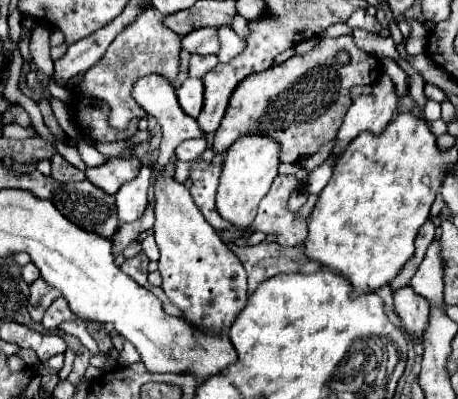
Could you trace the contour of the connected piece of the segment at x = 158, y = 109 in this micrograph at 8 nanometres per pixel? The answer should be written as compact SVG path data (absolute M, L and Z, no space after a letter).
M151 75L151 77L139 79L139 81L135 83L135 87L133 87L133 97L135 97L135 101L139 101L139 105L141 105L149 115L153 115L153 117L159 121L159 125L161 125L161 129L163 129L161 149L159 149L161 153L159 153L159 159L157 159L159 167L165 167L165 165L167 165L167 161L173 157L175 147L177 147L179 143L183 143L183 141L187 141L187 139L205 137L205 133L203 133L203 131L199 129L199 125L197 125L197 119L187 117L187 113L183 113L183 109L181 109L179 103L177 103L177 95L175 95L173 85L171 85L169 81L165 81L163 77Z

